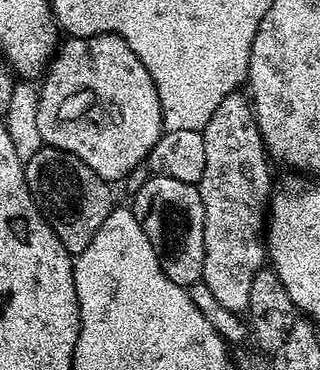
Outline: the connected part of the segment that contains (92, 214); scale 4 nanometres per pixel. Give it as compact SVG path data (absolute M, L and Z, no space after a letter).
M43 145L34 153L30 160L24 163L24 179L36 207L50 224L50 228L62 240L68 253L75 256L80 254L94 240L94 232L102 228L106 216L114 209L112 202L113 187L99 178L78 156L53 146Z

